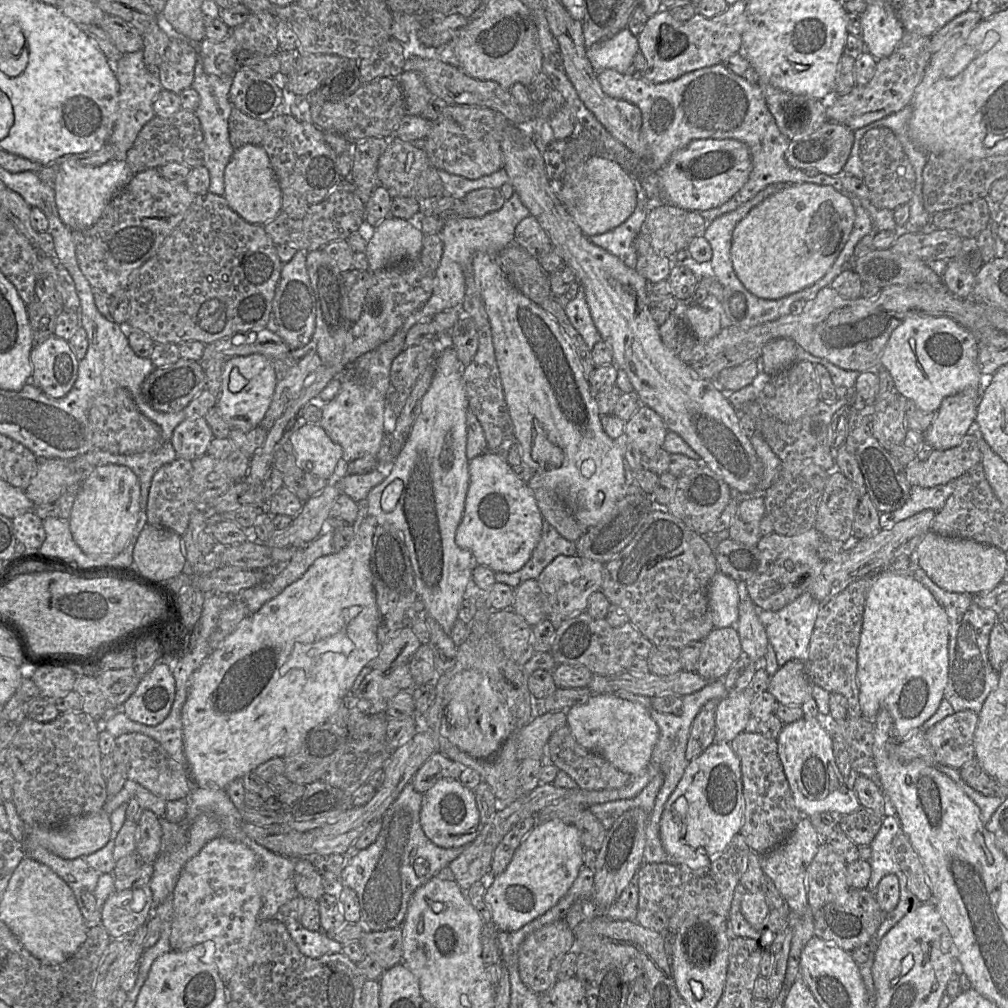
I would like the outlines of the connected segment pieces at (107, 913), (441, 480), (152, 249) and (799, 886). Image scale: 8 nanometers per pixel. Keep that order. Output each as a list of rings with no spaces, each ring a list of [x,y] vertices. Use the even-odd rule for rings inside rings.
[[[149,884],[141,887],[144,891],[144,907],[139,911],[131,908],[133,890],[114,890],[101,909],[101,926],[112,939],[120,938],[146,924],[153,913],[152,892]]]
[[[452,345],[441,346],[435,356],[435,373],[422,398],[420,412],[389,475],[370,490],[363,504],[359,503],[363,512],[375,518],[378,525],[391,524],[404,536],[418,599],[424,604],[424,616],[433,618],[449,637],[462,600],[472,588],[475,566],[471,552],[455,543],[469,486],[466,456],[469,403],[463,367]],[[395,480],[403,482],[402,494],[395,508],[385,512],[381,508],[381,496]]]
[[[159,169],[144,170],[134,174],[91,228],[71,230],[78,265],[92,289],[109,296],[124,290],[130,274],[157,253],[196,196],[185,184],[163,178]]]
[[[803,816],[784,842],[765,855],[761,855],[763,873],[773,881],[790,911],[796,915],[803,914],[808,906],[807,869],[816,855],[819,845],[820,837],[813,824],[809,817]]]

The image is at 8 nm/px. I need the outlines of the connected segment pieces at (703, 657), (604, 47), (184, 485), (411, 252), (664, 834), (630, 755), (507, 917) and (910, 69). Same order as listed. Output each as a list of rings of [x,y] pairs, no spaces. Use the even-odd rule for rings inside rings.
[[[735,626],[714,628],[703,639],[696,673],[708,681],[723,680],[742,655],[741,642]]]
[[[624,28],[614,36],[590,46],[587,52],[592,68],[597,73],[604,69],[626,73],[638,51],[637,36],[633,35],[628,28]]]
[[[176,458],[161,466],[154,474],[149,489],[147,523],[172,530],[181,536],[188,526],[191,513],[196,508],[197,493],[192,482],[192,461]]]
[[[389,216],[374,228],[373,236],[367,242],[365,249],[368,269],[371,272],[395,266],[405,260],[419,259],[424,234],[407,220]]]
[[[718,742],[711,744],[706,750],[704,750],[698,757],[688,761],[688,765],[685,768],[684,774],[678,782],[676,788],[669,796],[660,819],[660,838],[662,845],[667,852],[670,862],[677,865],[686,865],[691,869],[699,869],[708,866],[711,861],[718,857],[721,852],[727,847],[732,838],[740,833],[740,828],[744,819],[744,797],[742,792],[742,777],[740,760],[736,753],[732,750],[731,746],[727,742]]]
[[[613,694],[592,695],[586,703],[569,708],[566,716],[567,725],[578,744],[602,756],[617,770],[635,775],[649,765],[659,727],[640,703]]]
[[[553,819],[534,827],[516,849],[507,868],[494,878],[484,894],[499,931],[515,932],[554,907],[584,866],[583,849],[579,831],[573,824]]]
[[[905,31],[893,52],[877,60],[874,75],[868,83],[855,84],[848,93],[829,97],[826,105],[828,120],[855,131],[902,110],[912,102],[915,89],[924,75],[930,57],[930,37]]]

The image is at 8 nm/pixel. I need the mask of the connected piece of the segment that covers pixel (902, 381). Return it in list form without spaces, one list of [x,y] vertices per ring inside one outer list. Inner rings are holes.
[[[909,314],[891,333],[883,350],[880,366],[891,374],[896,391],[913,401],[921,410],[937,412],[944,398],[966,389],[981,389],[982,373],[977,364],[978,339],[969,329],[946,316]]]

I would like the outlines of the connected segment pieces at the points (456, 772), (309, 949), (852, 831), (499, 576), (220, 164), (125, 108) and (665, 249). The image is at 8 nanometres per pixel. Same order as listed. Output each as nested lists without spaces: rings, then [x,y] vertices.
[[[437,751],[418,769],[411,782],[416,791],[424,794],[440,779],[458,779],[465,768],[466,766]]]
[[[282,920],[299,950],[305,956],[318,958],[326,954],[342,952],[343,945],[328,937],[322,930],[308,930],[304,928],[298,920]]]
[[[865,808],[841,816],[838,822],[840,829],[857,846],[870,846],[882,823],[883,818]]]
[[[543,521],[541,536],[527,563],[513,573],[496,572],[495,580],[518,587],[529,579],[537,579],[542,570],[558,555],[575,556],[576,544],[562,537],[547,521]]]
[[[189,40],[189,42],[198,50],[198,57],[194,69],[194,80],[192,88],[199,94],[200,103],[194,112],[200,121],[204,136],[204,167],[210,174],[210,186],[208,191],[224,196],[224,173],[227,164],[230,162],[235,149],[230,143],[228,121],[232,110],[229,93],[234,76],[219,77],[209,75],[204,72],[202,60],[199,55],[199,44]]]
[[[143,50],[124,53],[115,63],[114,68],[119,84],[118,112],[108,142],[114,149],[115,160],[126,160],[127,152],[133,146],[141,129],[155,117],[156,114],[154,112],[153,104],[163,89],[160,83],[159,74],[157,72],[151,72],[146,68],[143,60]]]
[[[661,203],[650,209],[642,229],[656,251],[672,257],[687,249],[694,237],[703,236],[707,226],[700,212]]]

